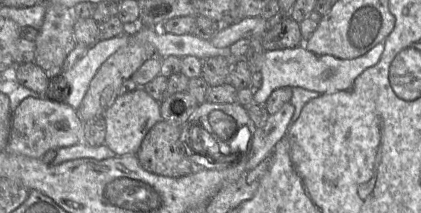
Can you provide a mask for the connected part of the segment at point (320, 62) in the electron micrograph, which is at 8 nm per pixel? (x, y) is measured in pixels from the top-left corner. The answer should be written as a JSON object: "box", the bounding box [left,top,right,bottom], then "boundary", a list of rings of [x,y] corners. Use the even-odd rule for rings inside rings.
{"box":[253,42,384,104],"boundary":[[[384,42],[378,43],[364,55],[353,59],[339,59],[332,55],[317,55],[303,45],[294,48],[264,51],[262,53],[262,85],[254,90],[253,102],[265,104],[270,94],[281,87],[301,87],[319,94],[350,90],[355,79],[367,68],[376,65],[384,51]]]}

